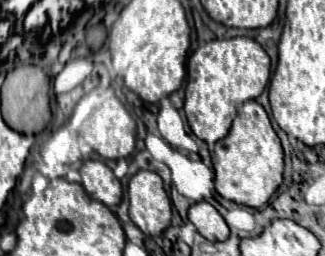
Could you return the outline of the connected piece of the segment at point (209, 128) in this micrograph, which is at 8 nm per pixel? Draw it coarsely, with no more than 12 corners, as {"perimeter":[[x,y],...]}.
{"perimeter":[[250,37],[212,39],[186,67],[184,113],[214,147],[270,79]]}

